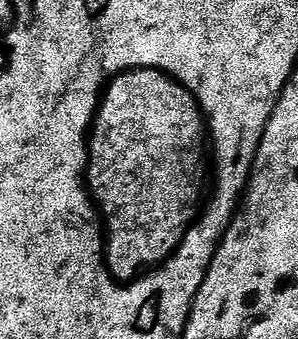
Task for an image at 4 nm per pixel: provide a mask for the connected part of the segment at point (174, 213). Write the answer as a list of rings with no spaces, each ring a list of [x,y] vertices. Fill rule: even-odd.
[[[132,69],[105,86],[87,134],[89,163],[84,178],[103,222],[105,266],[114,281],[135,281],[146,271],[163,264],[177,250],[203,201],[201,144],[206,141],[207,126],[197,100],[165,73],[157,69]]]

